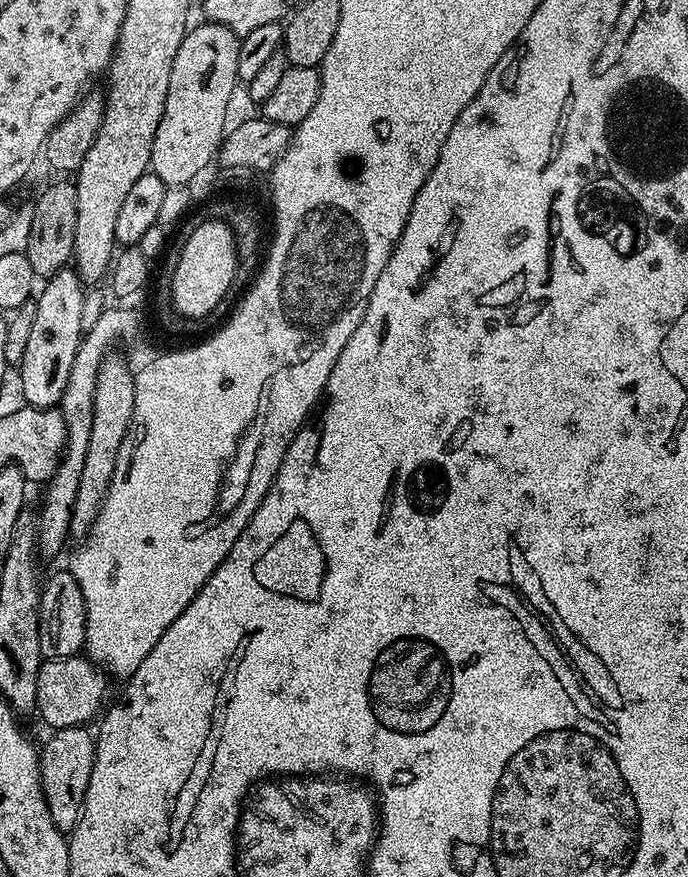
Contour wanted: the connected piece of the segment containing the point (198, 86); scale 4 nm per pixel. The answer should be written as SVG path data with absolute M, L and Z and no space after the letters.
M200 22L195 28L196 25L184 33L182 46L178 46L178 54L174 54L174 66L170 70L170 90L166 94L166 110L154 134L150 171L158 174L158 178L162 178L162 182L169 186L188 185L195 173L207 169L217 159L226 135L224 123L228 120L228 103L231 102L236 88L238 89L236 75L241 37L226 25L213 22Z

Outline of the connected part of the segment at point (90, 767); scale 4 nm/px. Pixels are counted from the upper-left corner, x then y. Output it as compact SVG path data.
M87 727L57 728L52 737L45 742L40 754L40 781L42 794L46 798L46 806L50 810L50 818L54 818L54 826L65 834L76 830L76 823L84 809L86 786L90 786L90 774L94 770L96 757L96 737Z

